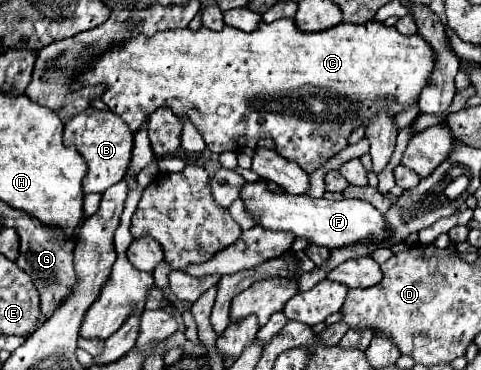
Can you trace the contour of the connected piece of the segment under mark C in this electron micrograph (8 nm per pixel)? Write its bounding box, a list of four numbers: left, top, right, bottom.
[82,19,434,175]

